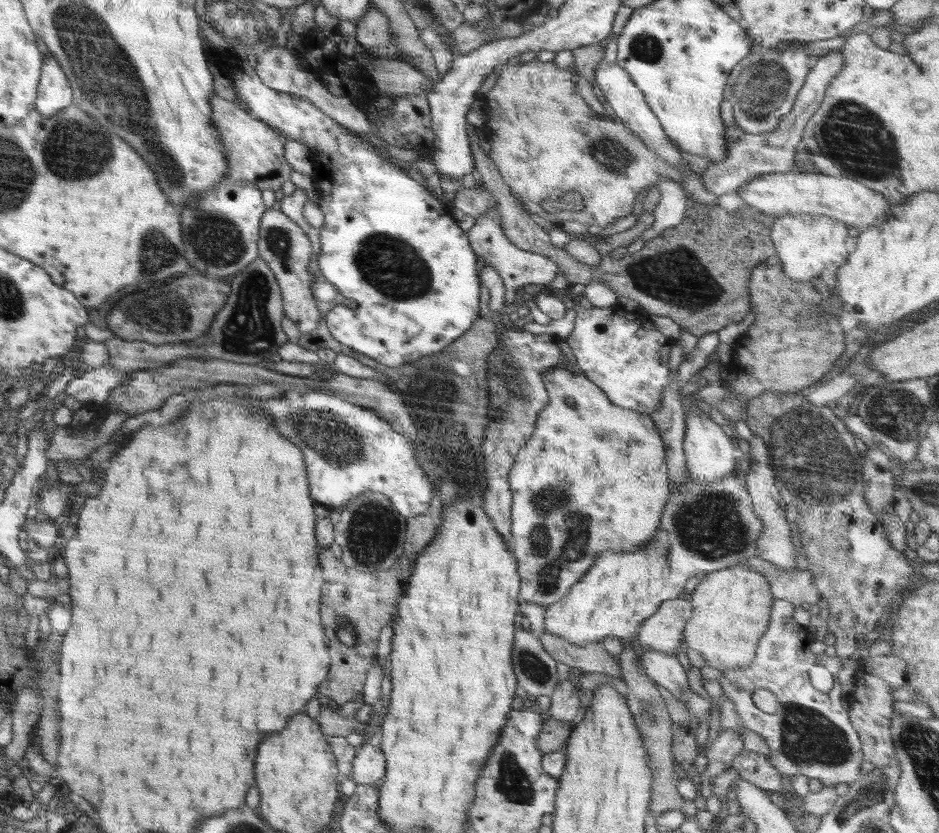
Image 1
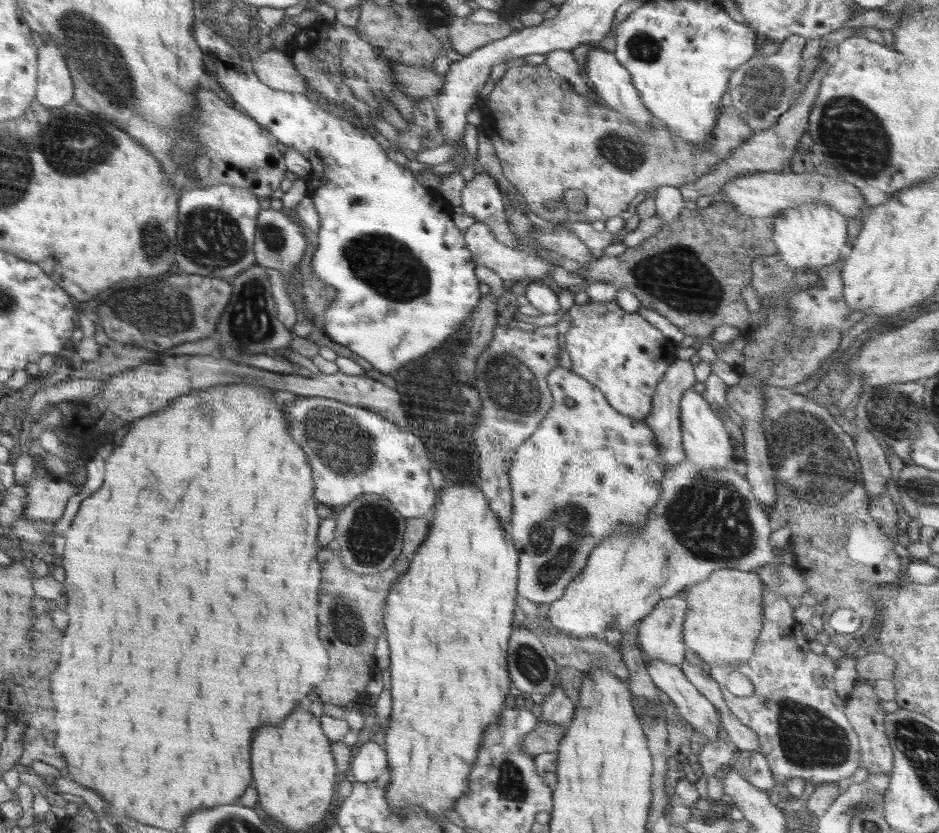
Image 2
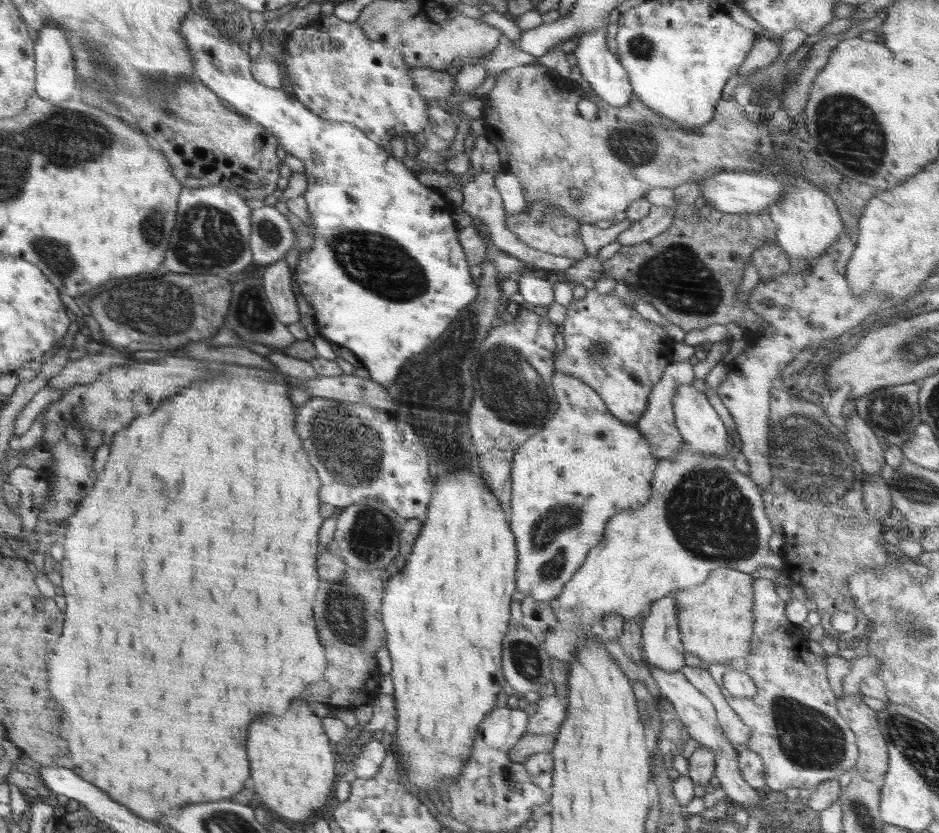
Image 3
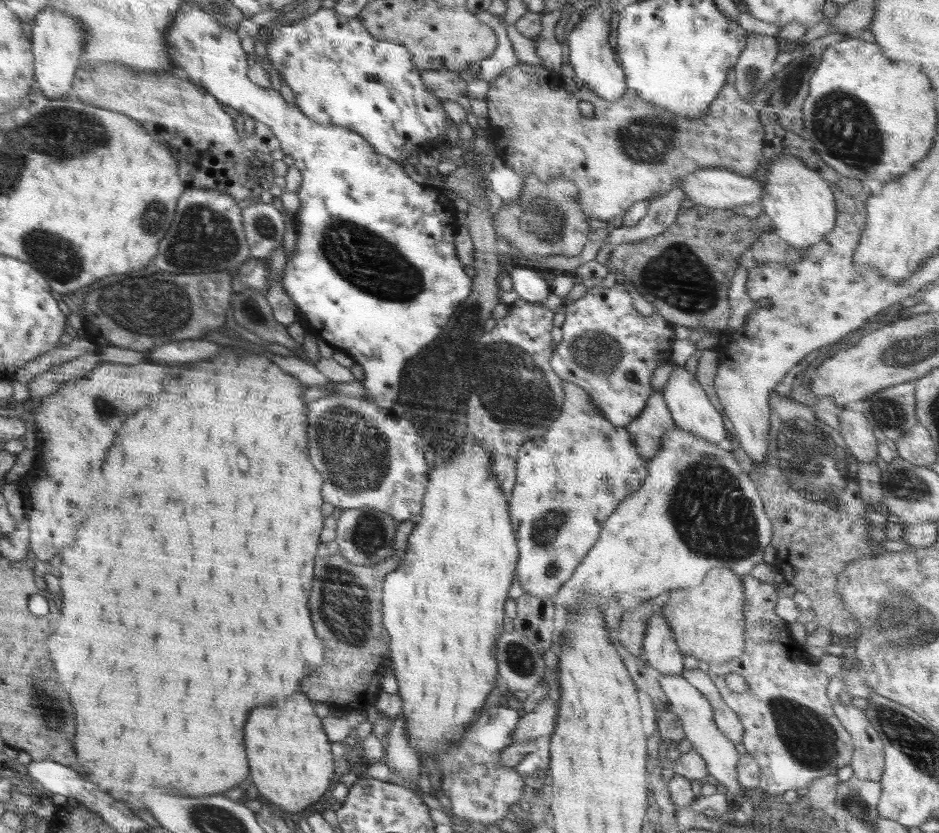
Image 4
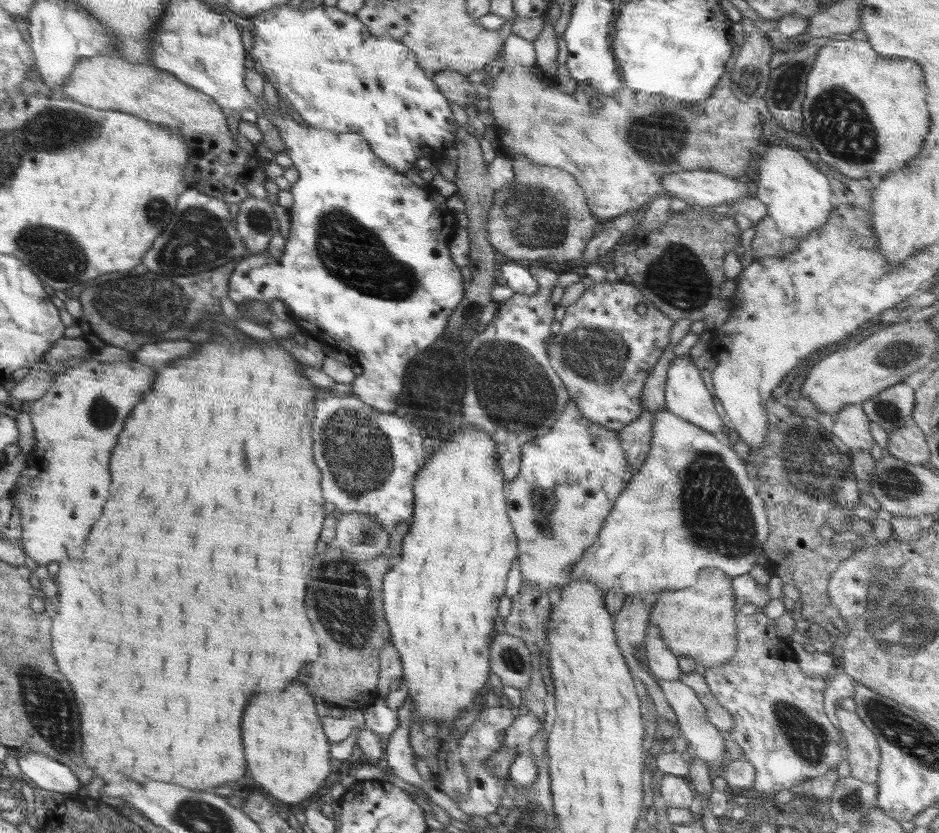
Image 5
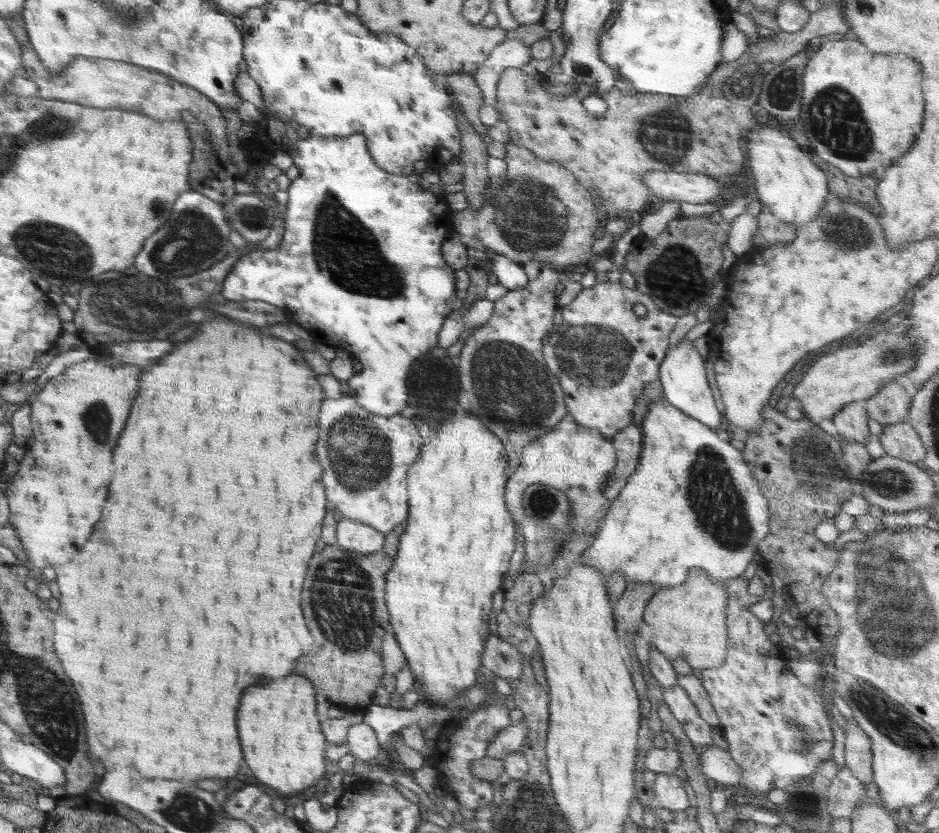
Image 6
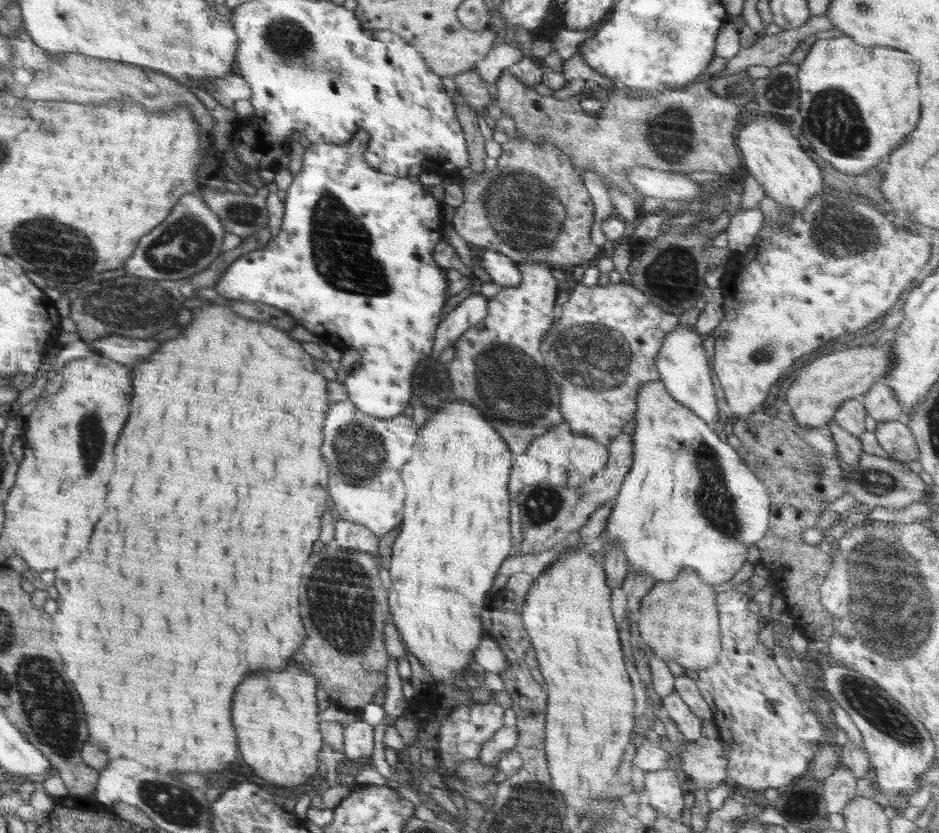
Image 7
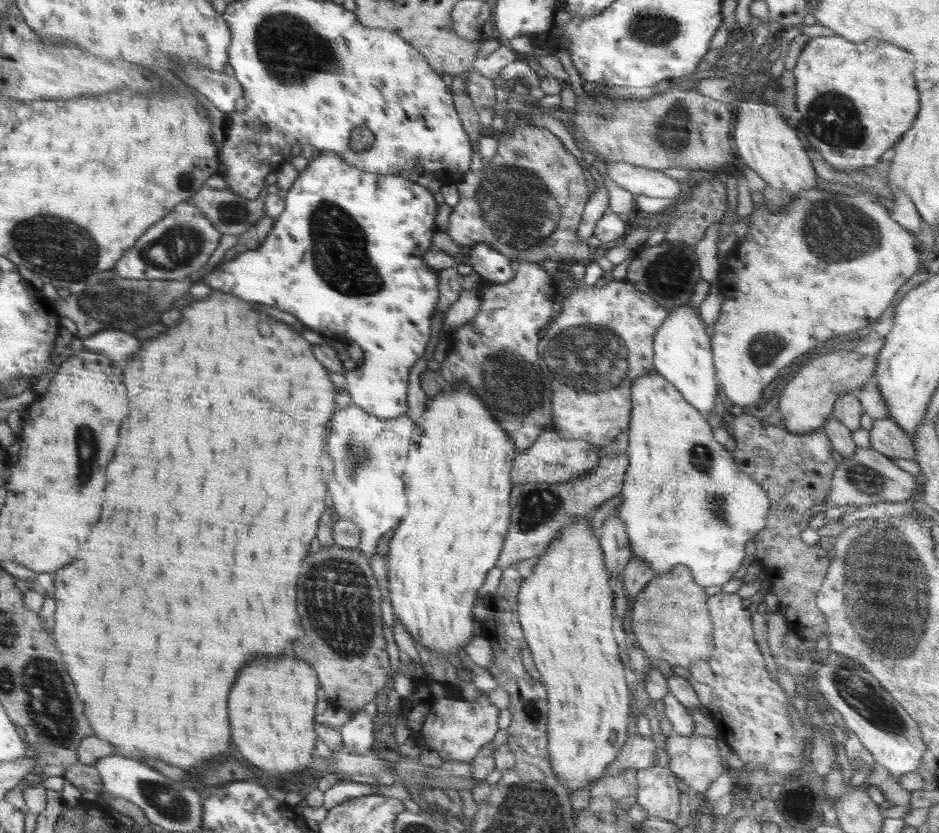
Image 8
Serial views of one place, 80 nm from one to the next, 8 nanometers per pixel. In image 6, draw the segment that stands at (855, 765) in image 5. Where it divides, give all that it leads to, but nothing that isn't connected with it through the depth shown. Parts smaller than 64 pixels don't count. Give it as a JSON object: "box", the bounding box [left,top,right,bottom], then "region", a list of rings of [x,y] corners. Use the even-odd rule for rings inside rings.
{"box":[845,718,873,783],"region":[[[854,718],[849,723],[846,720],[845,766],[862,783],[869,783],[873,780],[871,742],[869,736],[856,724]]]}

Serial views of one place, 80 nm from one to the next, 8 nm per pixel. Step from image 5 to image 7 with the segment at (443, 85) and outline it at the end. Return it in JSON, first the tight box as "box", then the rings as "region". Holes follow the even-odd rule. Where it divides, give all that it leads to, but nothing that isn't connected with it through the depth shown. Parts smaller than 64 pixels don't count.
{"box":[453,70,492,111],"region":[[[472,70],[456,75],[453,78],[456,88],[462,100],[466,101],[470,110],[480,111],[492,104],[489,88],[484,86],[480,75]]]}

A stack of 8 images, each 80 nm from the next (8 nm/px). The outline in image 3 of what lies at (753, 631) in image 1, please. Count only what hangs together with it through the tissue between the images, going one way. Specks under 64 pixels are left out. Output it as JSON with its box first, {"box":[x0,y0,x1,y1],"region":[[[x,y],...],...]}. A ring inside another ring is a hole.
{"box":[674,568,754,665],"region":[[[720,568],[703,584],[674,592],[678,603],[678,629],[685,652],[712,665],[723,665],[750,654],[754,628],[754,582],[752,574]]]}

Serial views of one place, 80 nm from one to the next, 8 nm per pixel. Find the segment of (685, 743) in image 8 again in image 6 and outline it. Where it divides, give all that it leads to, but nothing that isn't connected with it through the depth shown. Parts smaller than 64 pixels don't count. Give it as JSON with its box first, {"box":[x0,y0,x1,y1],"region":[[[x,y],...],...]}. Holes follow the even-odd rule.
{"box":[699,743,741,791],"region":[[[712,743],[708,745],[702,754],[699,754],[702,774],[713,784],[721,782],[730,791],[741,784],[741,766],[736,764],[729,753]]]}

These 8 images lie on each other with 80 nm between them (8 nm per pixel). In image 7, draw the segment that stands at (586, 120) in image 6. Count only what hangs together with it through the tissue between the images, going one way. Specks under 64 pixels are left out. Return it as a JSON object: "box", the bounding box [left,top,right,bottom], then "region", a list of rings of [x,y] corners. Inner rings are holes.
{"box":[495,15,835,206],"region":[[[825,15],[810,17],[802,26],[795,29],[784,29],[777,34],[758,37],[758,40],[749,48],[740,49],[734,57],[728,59],[728,64],[720,73],[736,74],[746,70],[749,66],[780,65],[788,60],[798,43],[807,36],[814,36],[815,32],[832,30],[835,26]],[[509,69],[503,70],[500,75],[500,79],[496,83],[496,88],[498,90],[498,99],[495,101],[495,104],[502,110],[504,116],[509,116],[514,120],[515,126],[517,129],[516,137],[520,140],[530,139],[534,146],[542,146],[546,144],[545,142],[553,142],[552,146],[556,150],[561,150],[562,154],[572,162],[572,166],[581,174],[581,176],[586,172],[586,170],[592,170],[596,174],[600,175],[603,183],[608,187],[620,187],[621,191],[624,191],[632,200],[635,202],[636,206],[639,206],[643,201],[644,196],[633,188],[633,185],[627,181],[627,176],[625,176],[625,170],[632,167],[646,167],[653,168],[656,170],[662,171],[672,171],[672,172],[690,172],[690,171],[710,171],[712,174],[719,174],[722,177],[726,177],[729,173],[732,175],[735,174],[739,169],[742,160],[741,151],[737,148],[736,143],[736,132],[742,128],[742,116],[738,114],[740,108],[737,105],[732,105],[731,103],[720,99],[716,93],[712,93],[710,89],[710,84],[714,80],[720,80],[718,76],[710,76],[708,81],[700,82],[698,84],[690,84],[684,90],[674,91],[674,92],[665,92],[665,93],[656,93],[651,94],[648,98],[633,98],[628,95],[618,92],[610,91],[600,91],[599,92],[588,92],[588,94],[576,94],[568,100],[556,100],[552,95],[550,96],[541,96],[537,94],[535,86],[530,88],[529,85],[524,85],[520,80],[516,79],[514,75],[509,71]]]}

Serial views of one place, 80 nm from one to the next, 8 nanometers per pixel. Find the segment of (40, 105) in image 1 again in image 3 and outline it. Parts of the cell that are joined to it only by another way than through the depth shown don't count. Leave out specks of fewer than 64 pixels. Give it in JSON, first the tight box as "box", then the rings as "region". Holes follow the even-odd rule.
{"box":[36,22,77,104],"region":[[[54,22],[44,25],[37,31],[36,41],[36,96],[50,104],[62,104],[62,102],[76,96],[75,84],[77,72],[75,69],[75,58],[70,43],[67,41],[66,33]]]}

